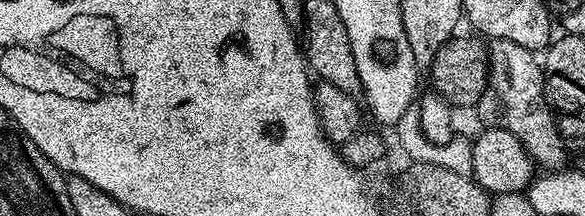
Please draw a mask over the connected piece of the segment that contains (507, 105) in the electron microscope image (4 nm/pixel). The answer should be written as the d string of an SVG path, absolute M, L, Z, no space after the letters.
M490 39L487 46L487 90L477 105L484 127L509 132L523 145L528 158L543 172L558 172L568 165L567 154L562 150L556 115L543 91L543 68L536 51L521 48L513 40Z

